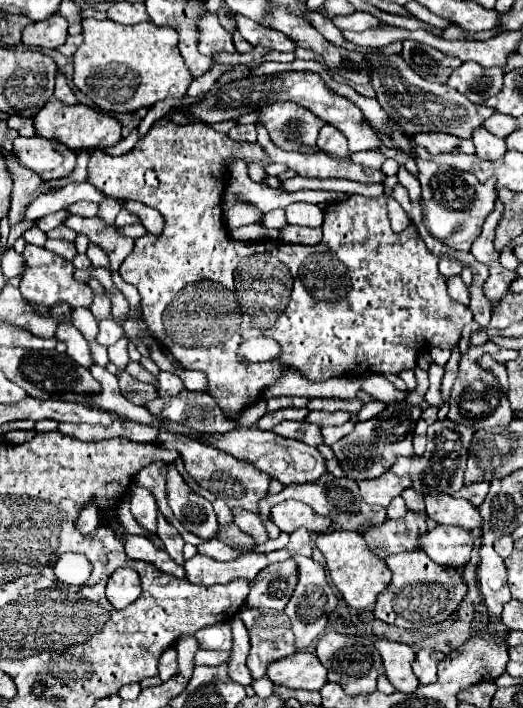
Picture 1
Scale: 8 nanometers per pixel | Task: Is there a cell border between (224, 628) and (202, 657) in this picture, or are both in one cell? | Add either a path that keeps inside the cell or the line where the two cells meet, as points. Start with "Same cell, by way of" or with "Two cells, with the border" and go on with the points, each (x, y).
Two cells, with the border (200, 648), (230, 652)

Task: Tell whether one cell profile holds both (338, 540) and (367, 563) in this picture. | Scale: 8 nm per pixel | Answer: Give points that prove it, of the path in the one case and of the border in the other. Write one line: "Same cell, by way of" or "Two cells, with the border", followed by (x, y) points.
Same cell, by way of (352, 554)

